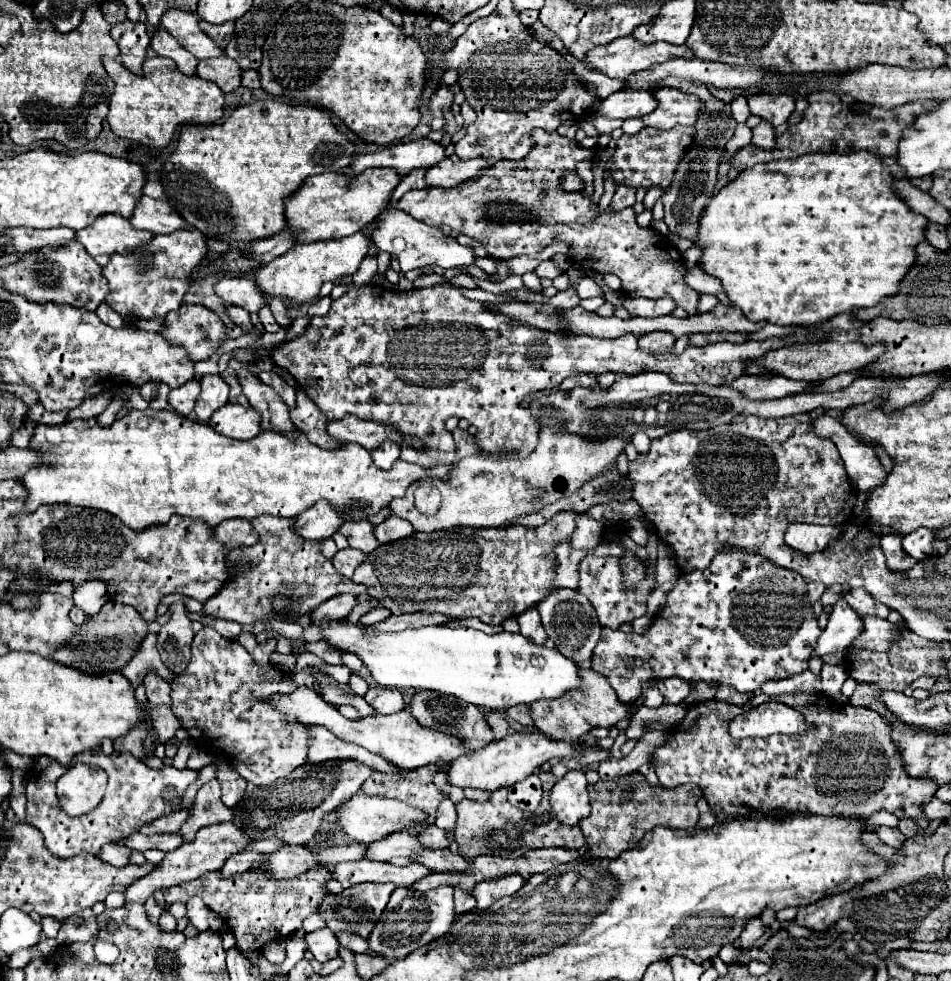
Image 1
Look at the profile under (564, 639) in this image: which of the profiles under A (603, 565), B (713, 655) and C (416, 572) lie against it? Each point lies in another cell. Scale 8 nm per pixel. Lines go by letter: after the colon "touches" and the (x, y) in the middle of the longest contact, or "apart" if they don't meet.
A: touches (592, 606)
B: touches (595, 645)
C: touches (544, 597)

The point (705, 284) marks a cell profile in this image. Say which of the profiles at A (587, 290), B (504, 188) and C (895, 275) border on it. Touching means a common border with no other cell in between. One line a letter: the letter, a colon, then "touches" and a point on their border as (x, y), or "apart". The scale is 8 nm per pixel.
A: apart
B: touches (687, 283)
C: touches (716, 278)

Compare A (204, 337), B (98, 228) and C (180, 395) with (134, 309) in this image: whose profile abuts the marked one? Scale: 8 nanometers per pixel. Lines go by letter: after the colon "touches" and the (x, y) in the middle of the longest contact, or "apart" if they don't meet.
A: touches (171, 310)
B: touches (133, 250)
C: apart

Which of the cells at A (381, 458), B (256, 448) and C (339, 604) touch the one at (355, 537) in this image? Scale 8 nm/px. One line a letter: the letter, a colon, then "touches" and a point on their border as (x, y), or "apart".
A: apart
B: touches (357, 521)
C: apart

